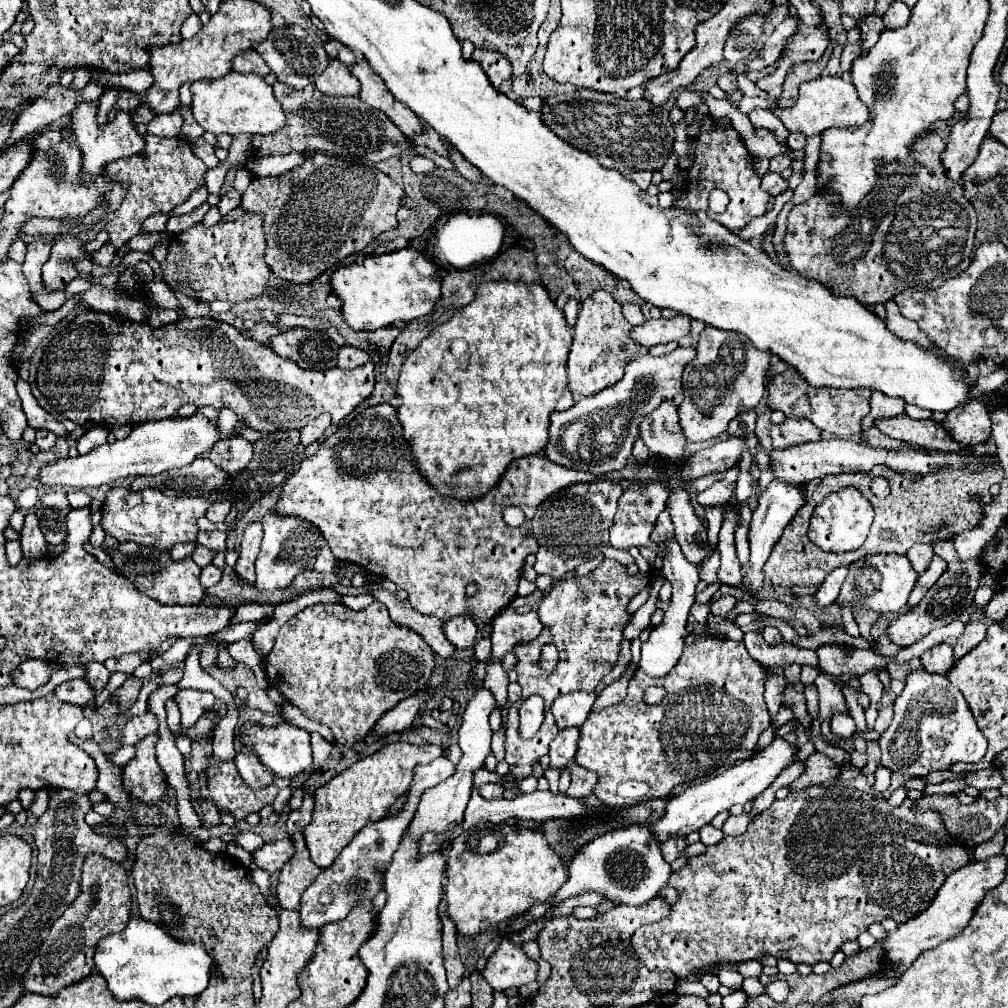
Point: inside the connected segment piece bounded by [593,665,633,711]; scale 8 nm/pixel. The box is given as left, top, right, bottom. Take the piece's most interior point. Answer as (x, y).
(612, 694)

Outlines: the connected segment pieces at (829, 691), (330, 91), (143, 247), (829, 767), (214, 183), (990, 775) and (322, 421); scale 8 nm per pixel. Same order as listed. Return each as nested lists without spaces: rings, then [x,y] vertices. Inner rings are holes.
[[[821,673],[815,679],[815,687],[819,693],[818,718],[829,719],[829,713],[833,713],[833,709],[845,709],[845,713],[849,713],[849,705],[841,693],[841,687],[829,675]]]
[[[331,59],[329,67],[317,77],[315,87],[325,95],[359,95],[359,81],[337,59]]]
[[[147,233],[147,235],[137,235],[137,237],[133,237],[129,243],[127,243],[127,247],[131,249],[131,251],[143,251],[143,253],[147,253],[147,251],[151,251],[157,243],[159,243],[159,233]]]
[[[811,753],[805,759],[805,771],[799,775],[797,781],[789,785],[791,791],[801,791],[811,785],[821,785],[827,781],[835,781],[841,775],[841,767],[829,759],[825,753]]]
[[[219,163],[217,167],[213,169],[207,169],[205,171],[205,187],[209,189],[209,193],[219,193],[223,181],[225,181],[225,175],[227,175],[227,165],[225,163]]]
[[[995,765],[995,767],[983,769],[983,771],[967,773],[965,783],[967,783],[967,785],[973,785],[973,787],[977,787],[977,789],[981,791],[981,789],[999,789],[1005,781],[1003,781],[1003,777],[1001,777],[1001,767]]]
[[[329,413],[325,415],[319,415],[317,419],[313,419],[311,423],[307,423],[303,429],[301,429],[301,443],[307,447],[315,441],[321,441],[323,435],[325,435],[325,429],[331,425],[331,417]]]

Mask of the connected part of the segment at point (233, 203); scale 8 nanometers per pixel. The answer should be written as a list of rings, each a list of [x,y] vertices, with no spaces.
[[[231,189],[229,193],[225,193],[223,197],[221,197],[221,201],[219,201],[219,211],[221,211],[221,215],[227,215],[231,209],[235,209],[235,207],[239,207],[239,203],[241,203],[241,193],[239,191],[235,191],[235,189]]]

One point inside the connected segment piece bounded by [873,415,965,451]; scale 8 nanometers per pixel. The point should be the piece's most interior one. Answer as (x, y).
(929, 434)

